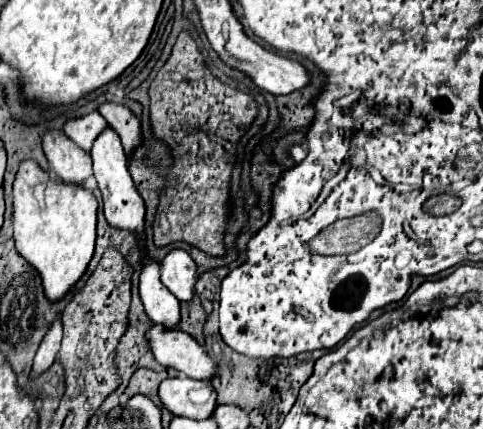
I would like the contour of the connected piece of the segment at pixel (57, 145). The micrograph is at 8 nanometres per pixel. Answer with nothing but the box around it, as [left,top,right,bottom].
[43,131,93,185]

